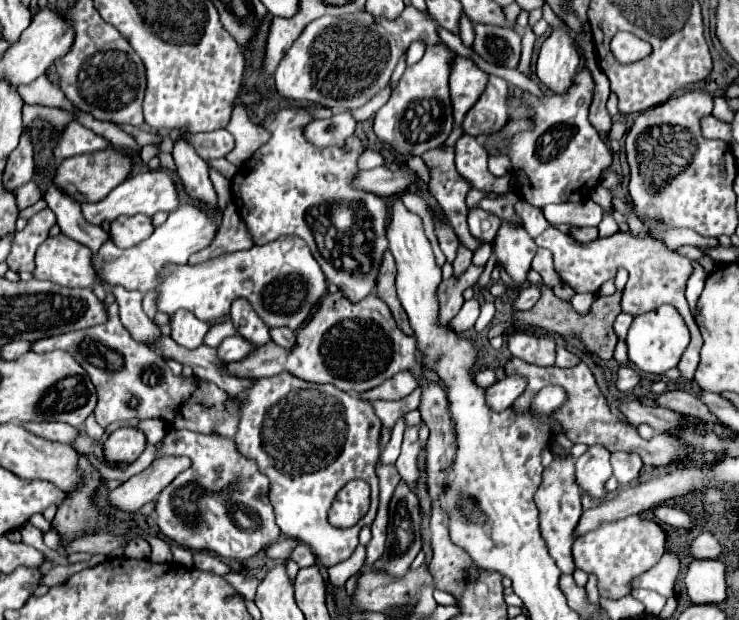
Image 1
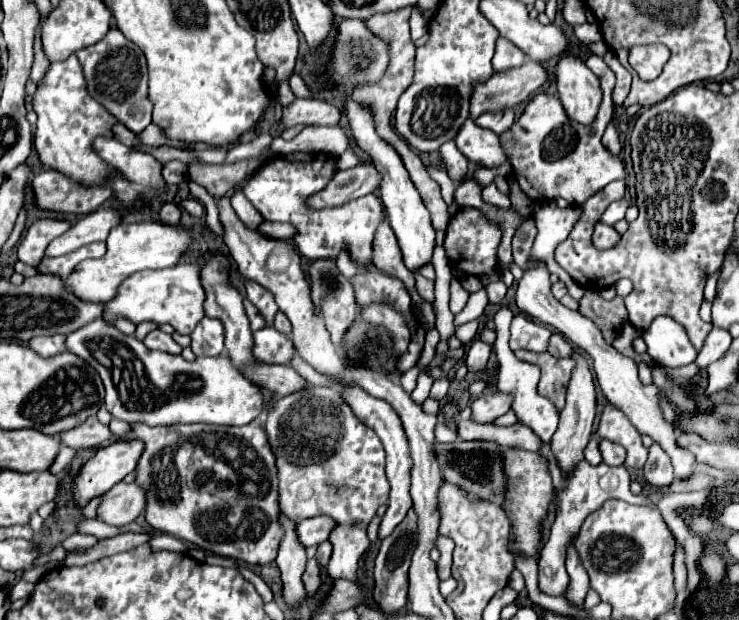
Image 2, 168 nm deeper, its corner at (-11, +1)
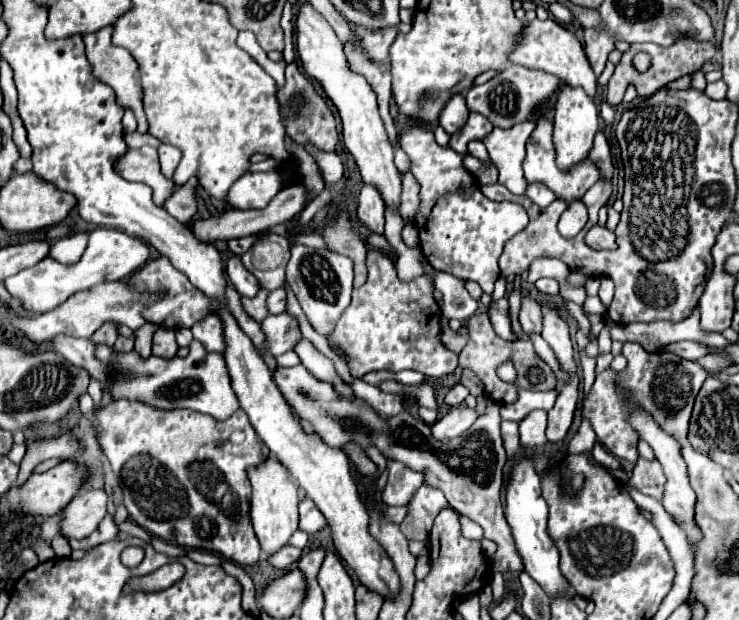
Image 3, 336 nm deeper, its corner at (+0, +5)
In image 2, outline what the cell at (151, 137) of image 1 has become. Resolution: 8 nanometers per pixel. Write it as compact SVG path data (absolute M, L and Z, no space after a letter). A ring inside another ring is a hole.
M341 123L337 125L307 125L293 141L283 141L281 137L273 139L269 151L275 155L293 153L293 151L307 151L307 153L327 153L327 155L341 155L349 149L349 133Z

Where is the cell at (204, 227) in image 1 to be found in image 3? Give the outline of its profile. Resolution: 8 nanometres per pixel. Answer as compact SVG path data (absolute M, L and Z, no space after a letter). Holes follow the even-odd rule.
M98 227L96 231L90 233L88 247L78 263L64 265L48 255L40 263L36 263L34 267L24 269L22 273L18 273L14 277L8 277L4 281L4 285L12 297L20 299L22 309L26 309L30 313L44 313L44 311L60 305L66 297L70 297L76 291L84 291L84 289L90 289L98 283L118 281L118 279L132 275L148 259L150 259L150 249L142 239L122 233L122 231L116 231L116 229Z

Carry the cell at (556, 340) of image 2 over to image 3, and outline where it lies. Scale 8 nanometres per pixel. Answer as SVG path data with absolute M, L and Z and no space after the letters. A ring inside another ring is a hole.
M522 297L522 309L520 309L520 323L526 333L540 333L542 331L542 309L540 305L530 299Z

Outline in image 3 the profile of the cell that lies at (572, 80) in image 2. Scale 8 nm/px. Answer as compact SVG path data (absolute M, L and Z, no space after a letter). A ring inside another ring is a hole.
M562 85L558 91L556 107L554 107L554 147L556 147L556 161L562 171L568 171L576 167L580 161L584 161L590 155L592 141L598 127L598 109L594 101L584 93L584 89Z

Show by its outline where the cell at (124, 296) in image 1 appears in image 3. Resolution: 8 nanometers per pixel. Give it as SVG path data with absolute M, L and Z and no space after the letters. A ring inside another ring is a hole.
M156 329L154 333L154 345L152 345L152 355L156 357L164 357L164 359L172 359L178 353L178 343L174 339L174 331L172 329Z

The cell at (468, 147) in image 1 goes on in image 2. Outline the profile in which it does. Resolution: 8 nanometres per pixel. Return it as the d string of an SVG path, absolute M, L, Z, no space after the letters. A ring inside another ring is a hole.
M471 119L463 123L459 129L459 135L455 137L457 149L469 159L473 165L483 165L486 168L495 168L507 161L507 157L501 145L499 135L477 127Z

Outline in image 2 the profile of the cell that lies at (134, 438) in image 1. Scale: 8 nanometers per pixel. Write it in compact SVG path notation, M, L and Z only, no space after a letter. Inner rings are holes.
M139 439L117 441L101 447L79 471L73 487L77 505L85 507L93 497L107 493L113 485L123 481L139 463L145 445Z

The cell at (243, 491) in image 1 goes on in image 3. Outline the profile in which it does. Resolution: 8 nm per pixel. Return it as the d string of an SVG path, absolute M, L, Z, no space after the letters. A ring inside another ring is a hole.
M118 399L98 413L92 413L90 421L100 435L102 451L118 477L124 493L122 503L136 525L164 541L220 553L242 567L254 565L260 559L260 545L250 521L252 487L246 469L250 465L260 465L268 457L268 447L260 443L242 409L226 421L216 421L190 409L152 409L140 401Z

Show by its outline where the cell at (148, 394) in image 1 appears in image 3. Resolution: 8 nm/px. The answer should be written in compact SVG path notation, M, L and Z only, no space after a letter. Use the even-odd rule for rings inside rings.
M196 339L190 343L190 355L188 357L174 357L174 359L162 359L162 357L148 357L142 359L136 355L136 351L114 355L112 347L96 345L96 357L100 361L116 363L122 371L122 377L110 385L110 391L114 399L138 399L148 405L160 407L160 409L176 409L186 407L200 411L204 415L210 415L214 419L226 419L236 409L240 409L236 393L230 385L230 375L226 369L226 361L220 353L208 353Z

